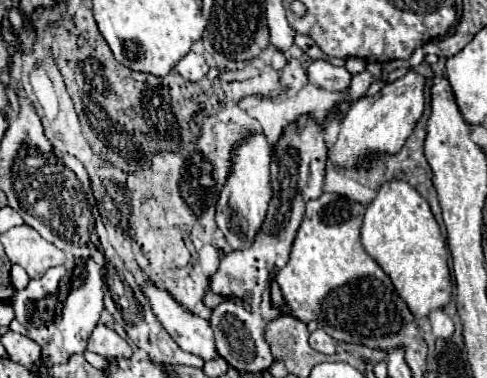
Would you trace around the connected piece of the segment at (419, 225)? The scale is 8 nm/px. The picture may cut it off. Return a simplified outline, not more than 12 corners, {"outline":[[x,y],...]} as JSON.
{"outline":[[408,182],[380,186],[362,244],[414,318],[450,302],[446,238]]}

